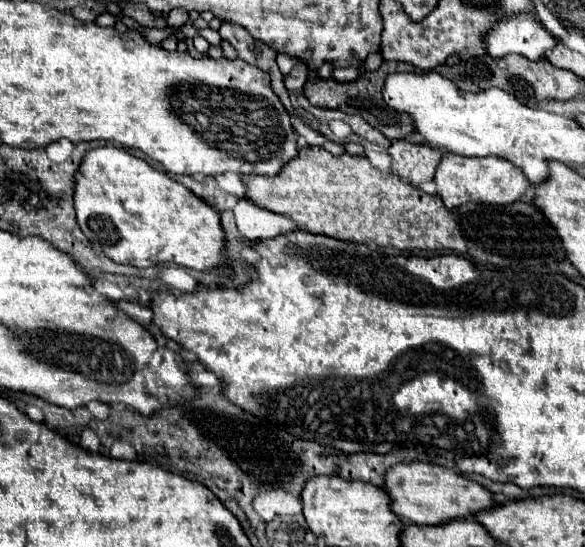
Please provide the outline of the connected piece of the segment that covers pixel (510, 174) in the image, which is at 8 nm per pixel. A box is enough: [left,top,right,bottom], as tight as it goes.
[433,154,531,208]

